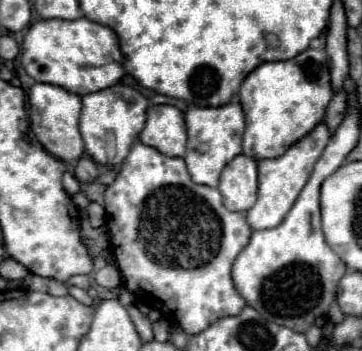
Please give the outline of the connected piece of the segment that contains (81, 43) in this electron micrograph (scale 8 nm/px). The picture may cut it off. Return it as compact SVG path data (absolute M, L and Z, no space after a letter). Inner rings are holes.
M86 17L74 21L62 19L40 19L36 21L22 43L22 67L40 83L64 87L76 95L88 95L88 91L102 91L120 83L124 77L122 53L118 37L110 27L88 21Z

